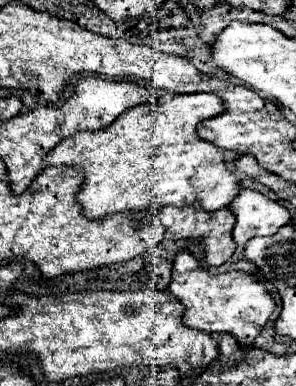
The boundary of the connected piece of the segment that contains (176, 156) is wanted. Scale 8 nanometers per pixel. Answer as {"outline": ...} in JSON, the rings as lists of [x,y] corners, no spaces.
{"outline":[[[175,94],[165,104],[139,104],[99,132],[77,132],[61,140],[45,154],[43,166],[77,166],[85,172],[77,192],[77,204],[81,204],[83,216],[89,220],[101,220],[127,210],[145,210],[151,204],[159,204],[161,208],[199,204],[205,212],[215,212],[225,208],[241,188],[239,178],[225,166],[223,150],[201,140],[195,132],[201,120],[213,118],[219,112],[223,112],[223,102],[213,94]]]}

